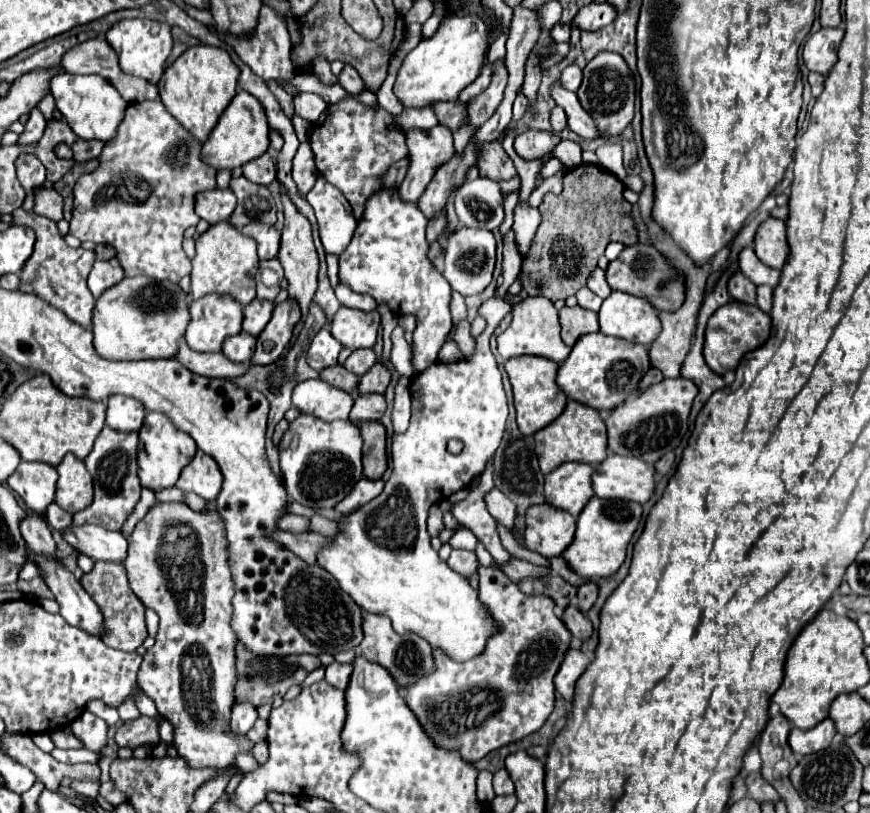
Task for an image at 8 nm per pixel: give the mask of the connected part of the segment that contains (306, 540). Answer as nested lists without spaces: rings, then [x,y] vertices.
[[[280,529],[272,531],[270,539],[276,541],[278,545],[282,545],[284,549],[292,551],[296,557],[300,557],[308,565],[316,563],[316,551],[318,551],[318,547],[322,547],[328,541],[328,539],[324,539],[318,533],[298,533],[296,535],[296,533],[280,531]]]

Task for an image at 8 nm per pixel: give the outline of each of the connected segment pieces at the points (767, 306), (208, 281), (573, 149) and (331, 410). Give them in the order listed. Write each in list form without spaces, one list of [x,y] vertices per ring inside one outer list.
[[[760,285],[756,289],[756,305],[768,313],[772,309],[772,287],[770,285]]]
[[[220,221],[212,225],[206,233],[202,233],[196,241],[196,257],[192,259],[192,297],[200,299],[206,293],[228,293],[238,303],[248,305],[256,297],[256,275],[258,255],[256,241],[252,237],[242,235],[228,221]]]
[[[560,141],[560,145],[552,151],[552,157],[560,159],[568,169],[582,165],[582,149],[578,143],[572,141]]]
[[[308,379],[294,387],[292,403],[302,413],[320,417],[322,421],[348,419],[354,397],[322,379]]]

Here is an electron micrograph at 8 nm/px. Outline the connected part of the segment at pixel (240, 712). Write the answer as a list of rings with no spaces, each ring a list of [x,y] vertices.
[[[234,705],[232,707],[232,719],[230,719],[230,729],[238,735],[246,735],[252,727],[254,721],[258,719],[258,711],[252,705]]]

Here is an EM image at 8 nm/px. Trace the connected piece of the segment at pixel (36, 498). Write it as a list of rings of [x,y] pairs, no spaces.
[[[22,461],[14,475],[8,479],[8,487],[16,491],[28,509],[44,513],[54,501],[58,473],[56,467],[46,463],[26,463]]]

